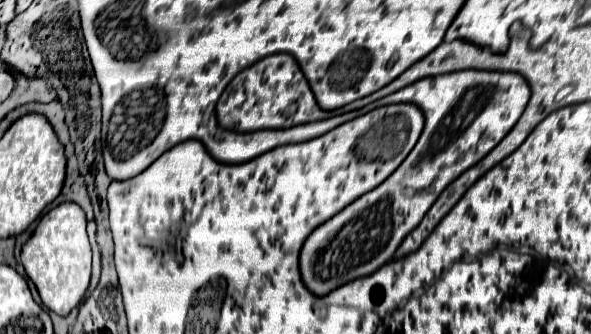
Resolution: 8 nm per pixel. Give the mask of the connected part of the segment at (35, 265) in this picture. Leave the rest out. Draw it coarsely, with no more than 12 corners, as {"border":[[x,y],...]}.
{"border":[[85,211],[41,217],[21,263],[43,305],[69,315],[91,281]]}

